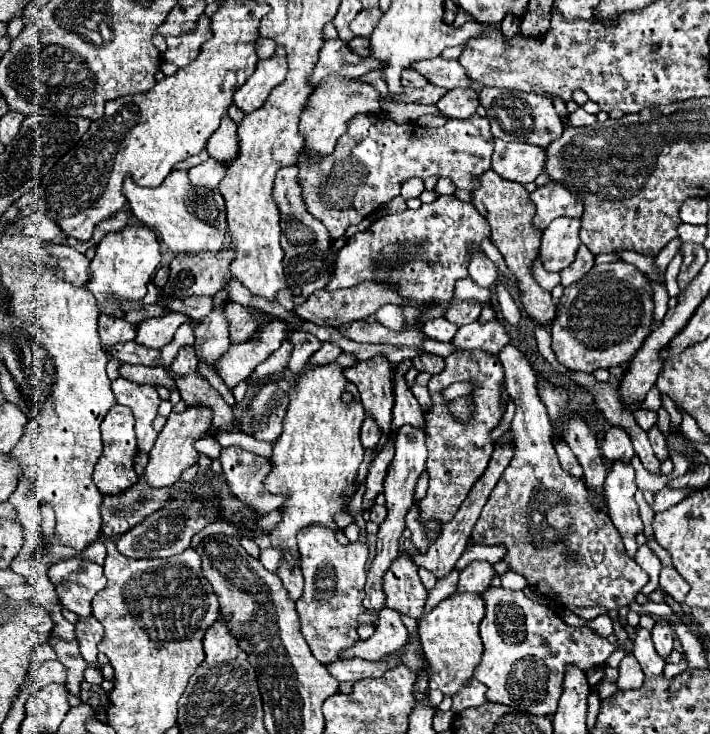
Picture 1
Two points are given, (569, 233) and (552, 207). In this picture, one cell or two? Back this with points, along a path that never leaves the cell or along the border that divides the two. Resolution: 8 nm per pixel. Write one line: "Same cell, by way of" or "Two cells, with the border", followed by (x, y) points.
Two cells, with the border (542, 232), (555, 219), (557, 219), (557, 217), (569, 216), (570, 218), (581, 218)

